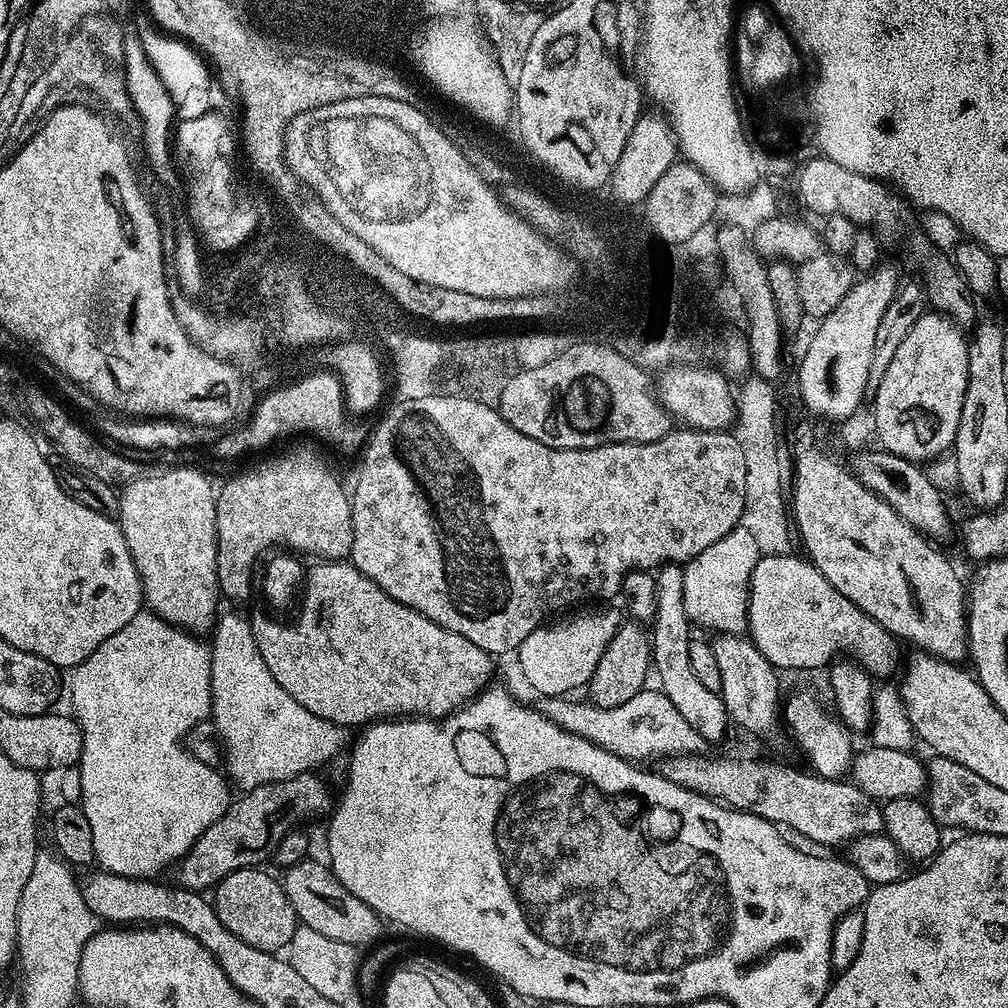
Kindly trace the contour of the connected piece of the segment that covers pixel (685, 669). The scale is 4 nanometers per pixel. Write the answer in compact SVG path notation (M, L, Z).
M670 562L663 565L655 575L656 577L656 612L655 618L652 621L650 628L650 639L652 641L652 658L653 667L658 672L660 680L659 687L668 698L670 702L674 703L674 708L678 710L682 718L690 726L694 726L695 730L703 739L712 744L723 738L727 728L730 728L730 721L728 719L728 711L726 710L725 702L721 698L719 692L710 690L709 687L702 685L698 679L698 674L695 674L693 666L690 664L689 656L689 642L692 639L692 623L689 616L686 614L685 594L683 591L684 569L677 563Z

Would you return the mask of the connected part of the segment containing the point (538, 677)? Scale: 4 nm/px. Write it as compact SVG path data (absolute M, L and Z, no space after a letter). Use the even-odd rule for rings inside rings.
M596 604L580 612L573 611L568 617L540 625L529 634L520 647L516 658L527 682L540 696L561 696L570 690L587 685L597 668L598 660L614 638L622 623L619 610L614 606Z

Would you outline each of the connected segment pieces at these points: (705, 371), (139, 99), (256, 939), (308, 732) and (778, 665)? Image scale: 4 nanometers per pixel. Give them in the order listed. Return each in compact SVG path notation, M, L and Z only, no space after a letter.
M686 364L663 369L659 373L660 384L658 380L660 403L681 425L701 432L731 429L737 418L737 397L733 386L728 385L729 377L720 372L714 372L710 366L692 367Z
M129 39L124 47L126 50L125 68L128 76L128 92L133 105L133 111L142 120L142 137L144 137L144 148L151 168L158 174L157 179L161 185L175 187L176 174L172 166L172 129L176 118L176 107L165 88L159 74L155 72L148 59L145 48L139 39Z
M260 866L234 870L234 874L222 878L216 885L214 903L222 926L226 926L230 934L238 934L242 942L250 942L250 946L258 950L279 953L291 945L298 921L294 906L290 906L290 898L284 893L283 883L264 870Z
M221 611L210 633L210 647L211 719L215 720L216 728L220 732L226 768L228 764L227 775L233 781L236 779L241 784L241 789L257 788L270 782L282 782L301 776L303 772L319 769L319 764L326 763L331 756L336 756L344 747L344 751L349 747L350 736L348 740L347 727L318 718L318 714L310 714L310 710L306 710L302 702L298 702L290 694L286 694L282 686L278 686L278 681L275 680L274 674L270 674L266 662L262 662L262 654L258 654L258 646L252 633L252 621L247 615Z
M787 554L785 556L766 556L761 555L760 561L754 566L754 574L750 578L750 586L748 587L748 627L747 635L753 644L758 646L758 650L762 650L762 654L772 663L777 670L784 668L820 668L831 665L832 661L837 659L841 654L847 654L851 659L857 660L867 672L871 672L873 677L888 676L896 668L896 663L900 660L900 648L895 636L891 636L886 630L886 626L882 626L878 622L874 622L874 618L870 618L870 614L866 614L854 602L850 602L850 598L846 598L832 585L824 575L821 574L812 564L811 560L803 555L794 556L795 554Z

